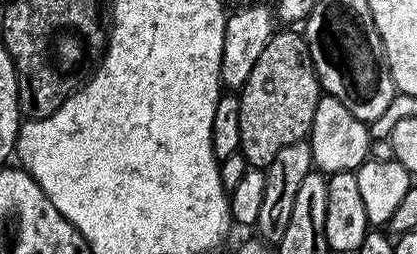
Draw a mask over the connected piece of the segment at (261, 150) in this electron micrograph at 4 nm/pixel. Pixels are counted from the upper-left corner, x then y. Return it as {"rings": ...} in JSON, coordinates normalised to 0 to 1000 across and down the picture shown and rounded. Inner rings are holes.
{"rings":[[[662,126],[616,232],[597,311],[571,370],[578,406],[578,563],[573,598],[600,661],[635,665],[667,594],[743,528],[751,437],[770,378],[765,315],[724,126]]]}

